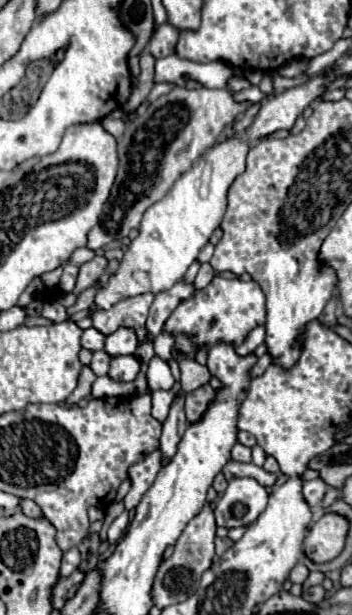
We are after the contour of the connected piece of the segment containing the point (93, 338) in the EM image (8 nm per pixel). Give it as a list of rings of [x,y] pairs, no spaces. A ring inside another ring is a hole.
[[[89,327],[89,329],[83,331],[81,345],[89,351],[99,351],[99,349],[105,347],[105,335],[101,331],[97,331],[95,327]]]

